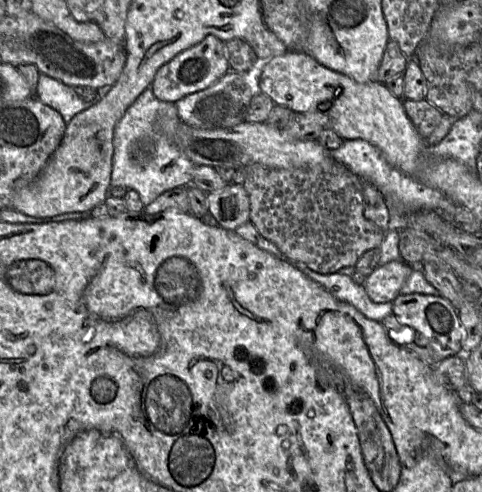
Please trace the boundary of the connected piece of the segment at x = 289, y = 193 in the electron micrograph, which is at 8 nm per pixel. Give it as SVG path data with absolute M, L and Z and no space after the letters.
M327 159L317 165L296 169L251 164L244 170L246 178L243 187L249 196L250 222L263 238L276 245L288 261L304 265L320 274L330 274L344 267L354 267L365 252L380 247L385 232L364 216L364 181L345 165Z

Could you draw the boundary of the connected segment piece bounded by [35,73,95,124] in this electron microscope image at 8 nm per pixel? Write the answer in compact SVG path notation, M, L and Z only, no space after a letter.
M41 74L35 90L35 97L43 104L56 110L67 124L83 110L92 107L93 101L83 101L74 88Z

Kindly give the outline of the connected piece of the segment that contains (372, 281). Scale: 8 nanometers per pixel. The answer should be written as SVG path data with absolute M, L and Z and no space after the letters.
M402 260L378 266L366 277L363 287L369 298L376 303L393 302L411 273L412 266Z

